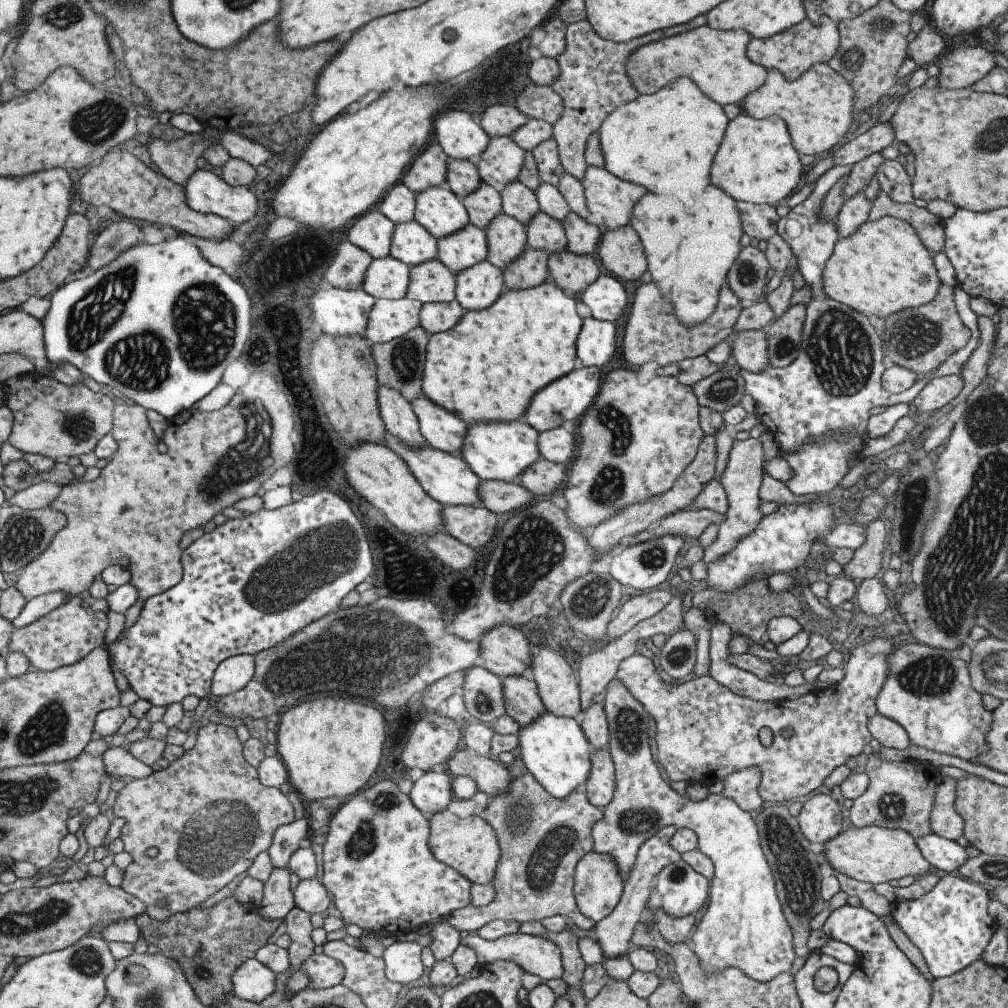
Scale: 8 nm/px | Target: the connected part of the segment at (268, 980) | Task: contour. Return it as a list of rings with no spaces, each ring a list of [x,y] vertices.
[[[255,957],[247,959],[230,976],[231,988],[235,997],[249,1002],[259,1002],[273,993],[276,976],[257,962]]]

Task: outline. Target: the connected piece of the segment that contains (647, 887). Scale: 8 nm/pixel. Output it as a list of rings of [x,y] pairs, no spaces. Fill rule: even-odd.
[[[673,825],[663,827],[655,834],[643,841],[636,852],[636,860],[625,878],[622,893],[615,908],[600,921],[594,923],[591,930],[592,938],[598,942],[605,960],[619,955],[625,955],[632,948],[630,944],[630,936],[636,925],[641,922],[644,915],[649,894],[655,888],[657,873],[665,866],[680,860],[680,854],[673,850],[670,845],[670,838],[677,830]]]

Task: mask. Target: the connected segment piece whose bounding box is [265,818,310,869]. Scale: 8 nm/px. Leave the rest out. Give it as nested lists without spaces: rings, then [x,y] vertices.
[[[306,818],[278,826],[272,834],[269,846],[265,852],[274,868],[285,869],[291,854],[299,847],[299,840],[309,837],[310,831]]]

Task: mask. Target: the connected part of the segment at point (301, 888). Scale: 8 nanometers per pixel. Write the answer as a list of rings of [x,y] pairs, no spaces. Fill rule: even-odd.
[[[315,878],[299,881],[292,892],[292,899],[294,906],[308,915],[321,914],[324,916],[332,910],[326,888]]]

